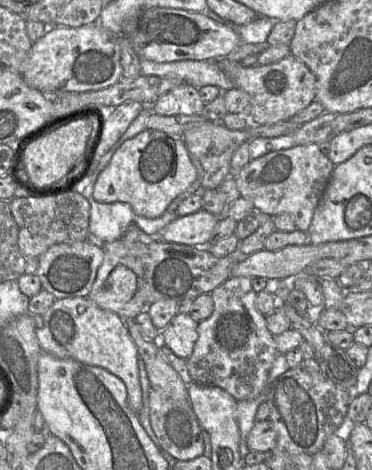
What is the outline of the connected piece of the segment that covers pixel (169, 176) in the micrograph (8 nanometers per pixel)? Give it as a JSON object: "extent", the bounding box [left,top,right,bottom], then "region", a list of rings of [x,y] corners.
{"extent":[93,129,197,218],"region":[[[146,129],[115,151],[95,182],[93,197],[101,203],[129,203],[137,215],[158,218],[196,179],[197,170],[182,137]]]}

